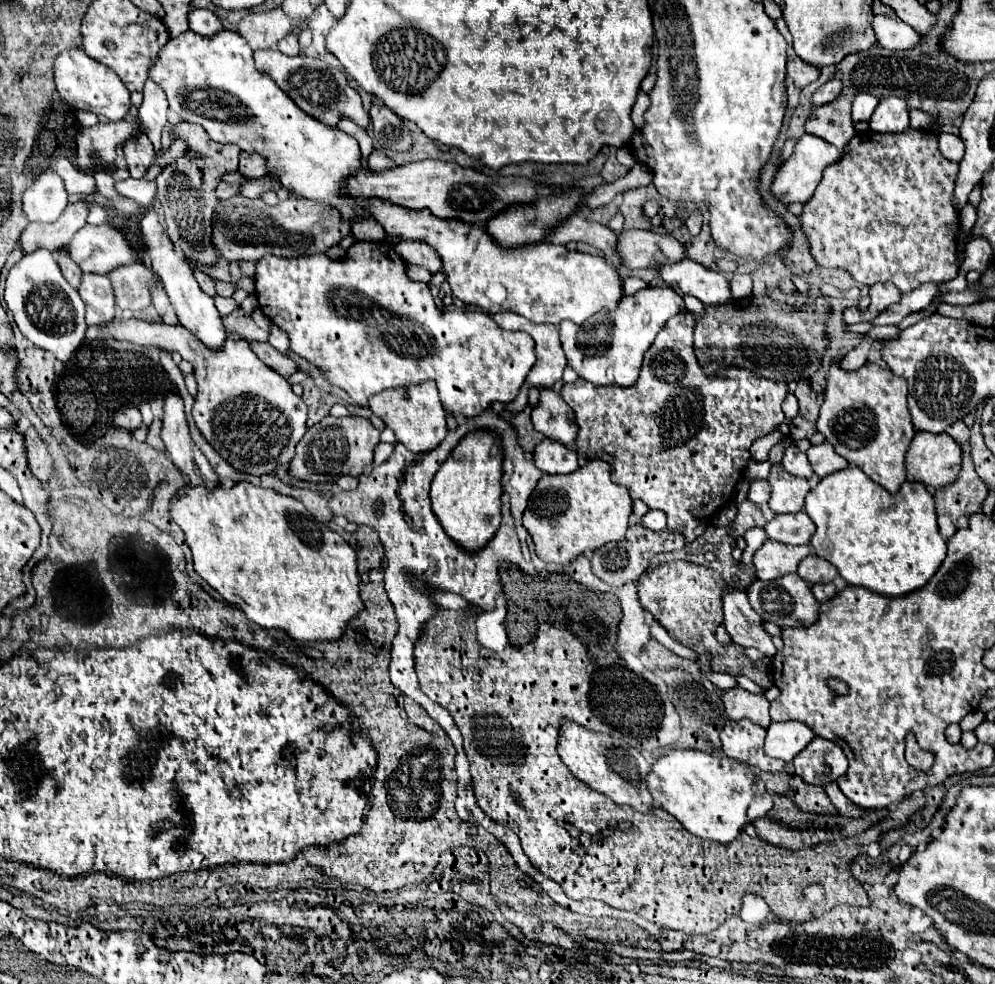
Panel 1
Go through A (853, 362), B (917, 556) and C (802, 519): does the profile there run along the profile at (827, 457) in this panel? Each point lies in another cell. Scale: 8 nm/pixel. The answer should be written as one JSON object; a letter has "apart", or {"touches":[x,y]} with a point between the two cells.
{"A":"apart","B":{"touches":[835,471]},"C":"apart"}

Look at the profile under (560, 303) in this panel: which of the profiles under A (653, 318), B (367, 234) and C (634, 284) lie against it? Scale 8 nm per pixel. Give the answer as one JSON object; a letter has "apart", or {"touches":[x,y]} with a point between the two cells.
{"A":{"touches":[592,315]},"B":{"touches":[374,222]},"C":{"touches":[621,286]}}

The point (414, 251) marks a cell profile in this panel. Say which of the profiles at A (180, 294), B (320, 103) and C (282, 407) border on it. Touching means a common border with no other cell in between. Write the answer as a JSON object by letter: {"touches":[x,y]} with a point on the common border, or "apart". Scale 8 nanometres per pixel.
{"A":"apart","B":"apart","C":"apart"}

